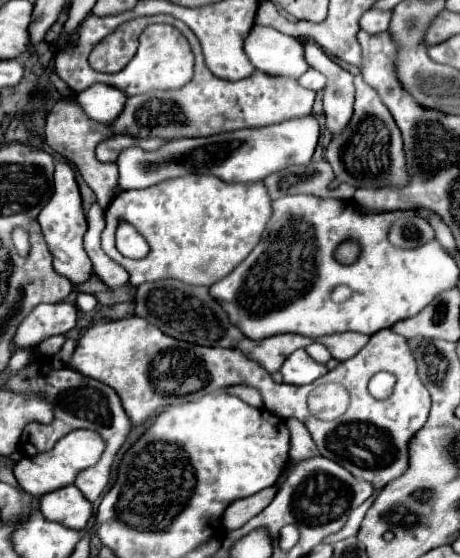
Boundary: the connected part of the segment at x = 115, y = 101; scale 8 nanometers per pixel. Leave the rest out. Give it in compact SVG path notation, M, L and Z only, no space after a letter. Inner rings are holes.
M94 84L88 90L80 92L76 100L88 118L108 126L122 112L126 96L118 88L106 84Z

